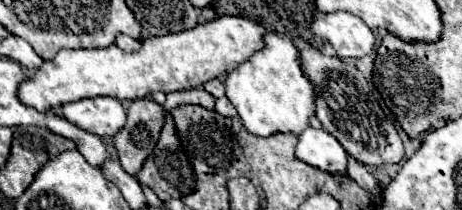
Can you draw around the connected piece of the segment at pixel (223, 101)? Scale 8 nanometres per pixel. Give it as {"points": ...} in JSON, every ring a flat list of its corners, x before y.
{"points":[[227,97,217,99,217,103,215,103,215,111,221,113,223,117,235,117,235,115,237,115,237,109,231,105,231,101,229,101]]}

